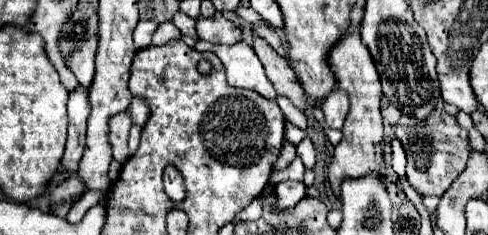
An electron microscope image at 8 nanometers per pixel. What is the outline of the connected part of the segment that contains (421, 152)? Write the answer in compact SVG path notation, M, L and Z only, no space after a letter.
M441 107L431 111L431 115L427 115L423 121L403 115L397 123L395 137L401 141L407 153L407 181L419 195L441 197L443 191L447 191L447 187L457 179L457 175L463 173L469 159L467 131Z

